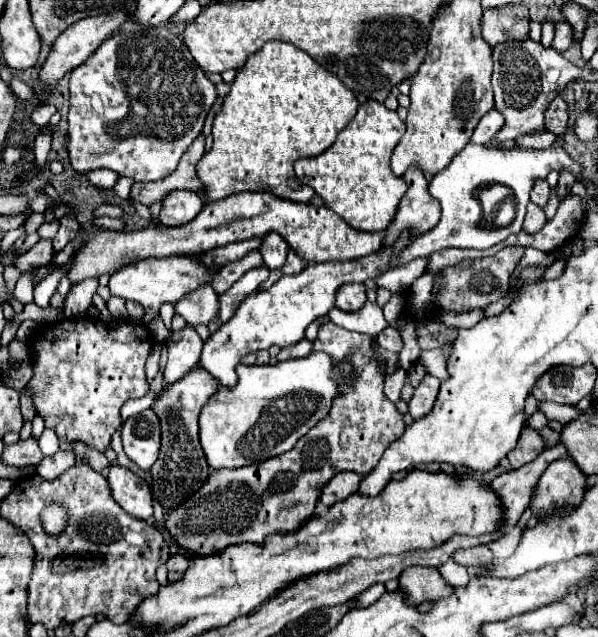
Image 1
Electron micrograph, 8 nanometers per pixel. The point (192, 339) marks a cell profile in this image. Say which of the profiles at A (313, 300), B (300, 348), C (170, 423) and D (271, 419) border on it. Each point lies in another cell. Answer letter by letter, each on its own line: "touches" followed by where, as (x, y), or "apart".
A: touches (200, 353)
B: apart
C: touches (181, 378)
D: apart

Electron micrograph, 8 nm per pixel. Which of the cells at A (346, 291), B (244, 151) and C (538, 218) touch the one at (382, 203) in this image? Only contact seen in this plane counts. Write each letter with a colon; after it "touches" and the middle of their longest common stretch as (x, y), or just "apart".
A: apart
B: touches (320, 153)
C: apart

